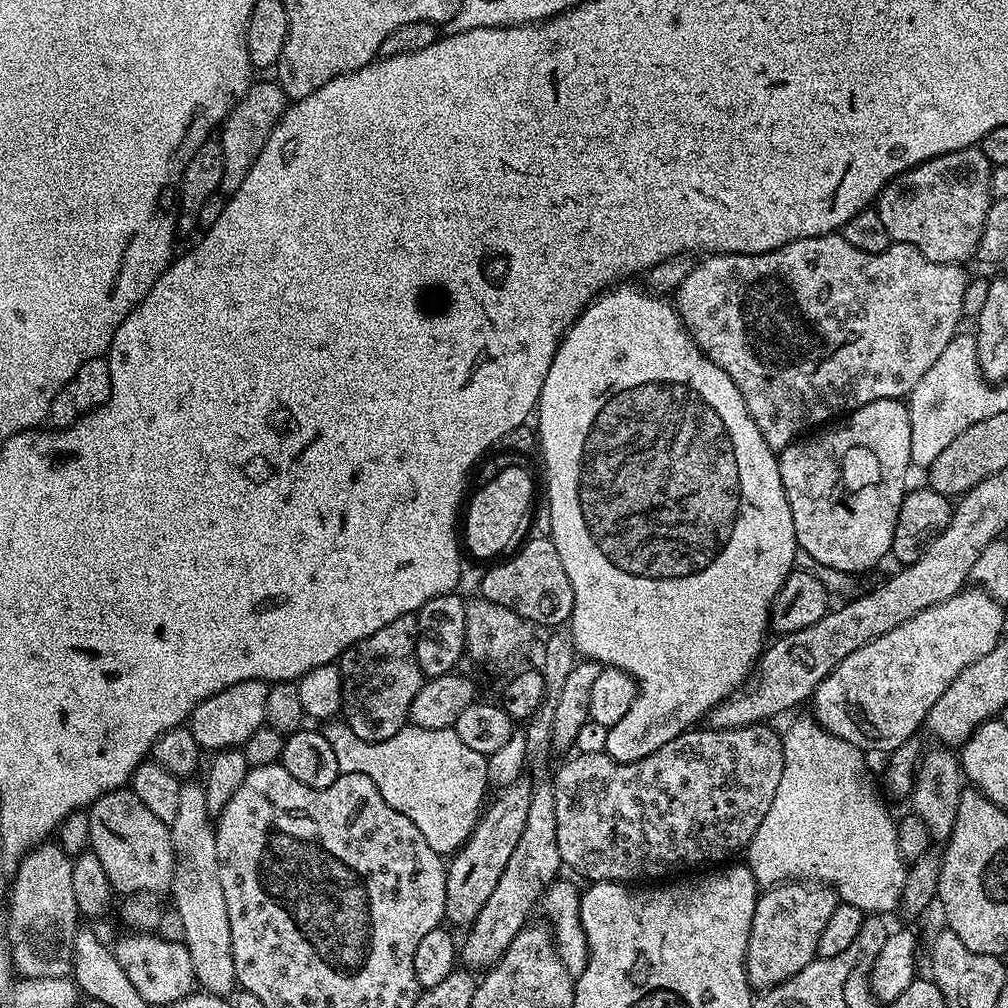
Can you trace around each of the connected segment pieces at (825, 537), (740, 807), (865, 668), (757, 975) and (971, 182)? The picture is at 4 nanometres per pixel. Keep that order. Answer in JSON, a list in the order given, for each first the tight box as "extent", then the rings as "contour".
[{"extent":[778,399,913,574],"contour":[[[903,399],[879,400],[856,408],[831,426],[821,427],[807,438],[787,444],[779,452],[778,459],[782,486],[794,518],[796,543],[806,550],[806,554],[810,554],[810,558],[814,558],[814,562],[853,574],[874,567],[883,556],[891,553],[898,510],[909,487],[908,468],[913,467],[910,458],[910,418],[908,405]]]},{"extent":[552,722,784,882],"contour":[[[765,722],[765,723],[763,723],[763,724],[748,724],[748,725],[747,725],[747,726],[745,726],[745,728],[721,728],[721,729],[719,729],[719,730],[717,730],[717,729],[715,729],[715,728],[709,728],[709,727],[707,727],[707,726],[700,726],[700,727],[697,727],[697,728],[696,728],[696,729],[695,729],[695,730],[689,730],[689,731],[686,731],[686,732],[683,732],[683,733],[682,733],[682,734],[681,734],[681,736],[679,736],[679,737],[678,737],[678,738],[674,738],[674,739],[673,739],[673,740],[671,740],[671,741],[670,741],[670,742],[666,742],[666,746],[662,746],[662,747],[661,747],[661,748],[659,748],[659,749],[658,749],[658,750],[654,750],[654,754],[650,754],[650,755],[649,755],[649,756],[647,756],[647,757],[646,757],[646,758],[642,758],[642,759],[641,759],[641,760],[639,760],[639,761],[638,761],[638,762],[618,762],[618,761],[617,761],[617,760],[616,760],[616,759],[614,759],[614,758],[613,758],[613,756],[609,756],[609,755],[608,755],[608,753],[607,753],[607,752],[605,752],[605,751],[603,751],[603,752],[582,752],[582,753],[579,753],[579,754],[576,754],[576,755],[573,755],[573,757],[574,757],[574,758],[573,758],[573,760],[568,760],[568,761],[566,761],[566,762],[565,762],[565,764],[564,764],[564,765],[562,765],[562,766],[561,766],[561,768],[560,768],[560,769],[558,769],[558,770],[557,770],[557,772],[554,772],[554,775],[553,775],[553,776],[552,776],[552,782],[553,782],[553,792],[554,792],[554,811],[555,811],[555,817],[556,817],[556,818],[557,818],[557,842],[558,842],[558,852],[559,852],[559,854],[560,854],[560,855],[561,855],[561,858],[562,858],[562,860],[563,860],[563,863],[564,863],[564,864],[565,864],[565,865],[567,865],[567,867],[568,867],[568,866],[570,866],[570,867],[572,867],[572,868],[573,868],[573,870],[574,870],[574,871],[576,871],[576,872],[577,872],[577,874],[578,874],[578,875],[580,875],[580,876],[585,876],[585,878],[586,878],[586,879],[585,879],[585,881],[588,881],[588,882],[599,882],[599,881],[602,881],[602,880],[614,880],[614,881],[617,881],[617,882],[660,882],[660,881],[663,881],[663,880],[664,880],[664,879],[665,879],[665,878],[672,878],[672,877],[675,877],[675,876],[676,876],[676,875],[677,875],[677,874],[680,874],[680,873],[676,873],[676,874],[675,874],[675,872],[680,872],[680,871],[682,871],[682,870],[683,870],[683,868],[692,868],[692,869],[688,869],[688,870],[696,870],[696,869],[699,869],[699,868],[700,868],[700,867],[701,867],[701,866],[712,866],[712,865],[715,865],[715,864],[716,864],[716,863],[717,863],[717,862],[724,862],[724,861],[727,861],[727,860],[728,860],[728,859],[729,859],[729,858],[732,858],[732,857],[735,857],[735,856],[732,856],[732,855],[734,855],[734,854],[735,854],[735,852],[740,852],[740,853],[743,853],[743,852],[744,852],[744,851],[745,851],[745,849],[747,849],[747,846],[748,846],[748,843],[750,843],[750,841],[751,841],[751,840],[752,840],[752,839],[753,839],[753,838],[754,838],[754,834],[755,834],[755,833],[756,833],[756,831],[757,831],[757,830],[758,830],[758,826],[762,826],[762,818],[766,818],[766,810],[770,810],[770,802],[774,802],[774,794],[778,794],[778,782],[782,782],[782,766],[783,766],[783,765],[784,765],[784,742],[783,742],[783,739],[782,739],[782,736],[781,736],[781,733],[780,733],[780,732],[779,732],[779,731],[777,731],[777,732],[775,732],[775,730],[774,730],[774,729],[772,729],[772,728],[771,728],[771,727],[772,727],[772,726],[773,726],[773,725],[772,725],[772,724],[771,724],[771,723],[768,723],[768,722]]]},{"extent":[810,586,1005,754],"contour":[[[975,586],[965,587],[963,592],[954,594],[950,598],[946,598],[944,602],[938,602],[934,606],[930,606],[926,610],[922,610],[918,614],[914,614],[914,618],[910,618],[906,622],[902,622],[902,626],[894,626],[894,630],[890,630],[890,634],[882,634],[882,638],[874,638],[866,646],[862,646],[858,650],[854,650],[854,654],[850,654],[846,658],[842,658],[842,662],[838,662],[835,670],[826,677],[821,684],[812,693],[810,701],[811,711],[814,713],[814,719],[822,725],[827,732],[834,734],[838,738],[842,738],[846,742],[850,742],[861,752],[871,754],[871,752],[884,752],[883,754],[891,754],[897,748],[902,747],[907,740],[913,739],[917,735],[916,731],[921,731],[922,725],[927,721],[928,712],[934,706],[934,702],[938,702],[938,698],[942,698],[942,694],[950,686],[950,682],[954,682],[954,678],[958,678],[958,674],[962,670],[966,670],[966,666],[970,666],[974,662],[978,662],[978,658],[982,658],[986,654],[990,654],[990,650],[994,650],[1000,643],[1004,632],[1004,608],[1005,605],[999,600],[995,600],[990,594],[986,594]]]},{"extent":[744,882,838,989],"contour":[[[815,882],[773,884],[757,895],[744,959],[753,989],[778,986],[817,959],[818,938],[822,938],[822,930],[826,930],[826,922],[830,922],[837,903],[838,897],[831,888]]]},{"extent":[874,146,993,265],"contour":[[[973,146],[971,148],[963,148],[957,152],[951,152],[950,154],[942,154],[941,156],[935,156],[930,158],[926,162],[922,162],[918,166],[913,168],[907,168],[905,172],[900,172],[892,179],[887,186],[885,186],[875,201],[874,207],[876,213],[882,218],[882,222],[886,226],[886,230],[890,230],[890,238],[897,244],[909,244],[918,249],[921,254],[926,258],[930,258],[934,262],[942,262],[943,264],[958,264],[963,265],[964,260],[972,260],[976,255],[976,247],[978,242],[982,238],[982,226],[986,222],[986,214],[988,208],[991,206],[993,199],[990,194],[990,174],[992,173],[993,165],[988,163],[988,159],[980,153],[979,147]]]}]

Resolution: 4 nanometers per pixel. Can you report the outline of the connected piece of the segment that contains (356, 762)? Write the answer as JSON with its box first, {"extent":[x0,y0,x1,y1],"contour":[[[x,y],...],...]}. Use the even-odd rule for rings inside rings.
{"extent":[322,722,490,854],"contour":[[[336,722],[325,723],[322,731],[326,742],[334,746],[342,774],[366,774],[378,786],[382,798],[422,830],[430,850],[454,854],[464,845],[485,807],[484,791],[489,791],[490,785],[487,761],[480,764],[482,754],[470,750],[458,738],[455,727],[430,730],[406,726],[394,738],[371,744],[358,738],[347,724],[332,723]]]}

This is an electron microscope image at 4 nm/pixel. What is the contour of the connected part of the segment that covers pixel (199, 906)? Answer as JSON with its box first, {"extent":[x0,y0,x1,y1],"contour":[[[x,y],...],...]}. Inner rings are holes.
{"extent":[170,783,237,998],"contour":[[[181,783],[178,790],[178,814],[170,826],[170,842],[174,846],[174,858],[176,859],[170,889],[171,907],[182,918],[182,930],[184,931],[182,943],[190,950],[190,962],[194,962],[197,985],[205,993],[225,998],[231,997],[232,988],[237,987],[237,982],[234,954],[230,946],[230,918],[226,918],[226,898],[222,895],[222,882],[218,878],[218,846],[216,845],[214,816],[206,806],[203,783]]]}

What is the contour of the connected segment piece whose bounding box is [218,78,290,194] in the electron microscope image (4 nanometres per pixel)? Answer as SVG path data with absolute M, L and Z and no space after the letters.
M257 79L246 90L246 94L228 112L228 117L218 129L218 139L222 146L222 182L219 191L224 194L231 194L246 182L246 174L250 174L250 166L262 154L270 134L276 123L283 118L284 111L289 106L288 95L280 89L275 79Z

